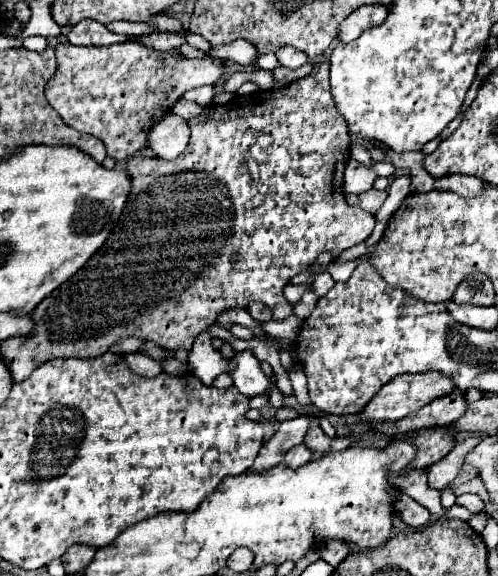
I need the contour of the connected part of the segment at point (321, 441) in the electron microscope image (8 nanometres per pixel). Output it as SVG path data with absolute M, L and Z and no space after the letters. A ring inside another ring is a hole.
M306 415L310 419L310 431L306 433L306 447L312 449L312 451L318 451L318 453L328 453L328 451L338 451L338 449L346 449L352 441L346 439L346 437L336 437L336 439L330 439L324 435L324 431L320 429L318 425L318 417L316 415Z

